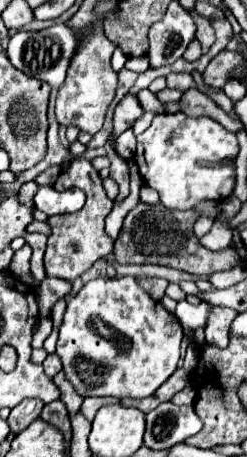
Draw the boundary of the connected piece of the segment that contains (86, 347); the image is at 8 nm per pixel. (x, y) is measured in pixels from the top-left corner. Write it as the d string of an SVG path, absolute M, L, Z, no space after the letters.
M135 277L95 279L67 303L57 355L81 397L149 397L177 369L183 327L137 285Z

